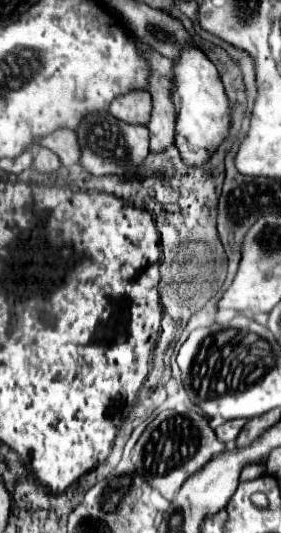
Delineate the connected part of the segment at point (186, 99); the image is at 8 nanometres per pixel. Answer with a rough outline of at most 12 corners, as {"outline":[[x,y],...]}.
{"outline":[[187,47],[175,61],[175,147],[205,165],[229,135],[215,65]]}

